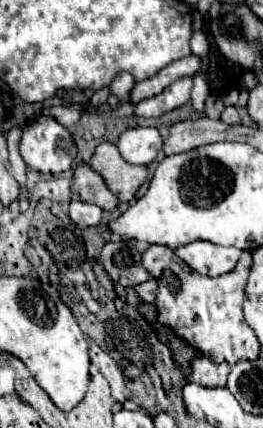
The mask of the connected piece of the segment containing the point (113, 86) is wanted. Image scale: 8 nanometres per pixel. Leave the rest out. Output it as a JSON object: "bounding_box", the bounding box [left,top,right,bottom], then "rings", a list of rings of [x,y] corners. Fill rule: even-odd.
{"bounding_box":[110,73,136,103],"rings":[[[120,73],[112,83],[110,83],[110,91],[124,103],[130,101],[130,91],[136,85],[136,79],[130,73]]]}

